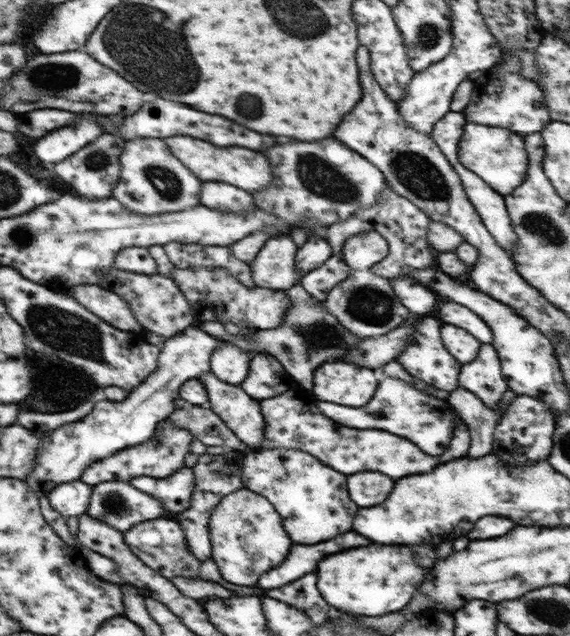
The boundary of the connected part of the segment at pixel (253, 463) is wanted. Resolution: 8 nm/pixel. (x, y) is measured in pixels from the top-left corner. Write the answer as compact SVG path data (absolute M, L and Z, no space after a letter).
M260 449L247 451L243 459L243 486L264 496L281 515L283 526L289 537L297 544L315 544L337 534L351 530L353 516L357 512L357 504L347 494L347 476L335 472L329 466L323 466L318 458L311 454L295 449Z

